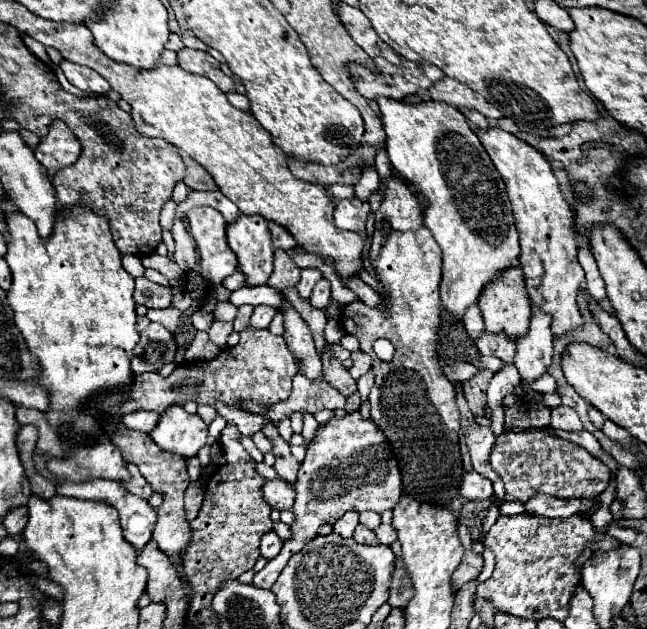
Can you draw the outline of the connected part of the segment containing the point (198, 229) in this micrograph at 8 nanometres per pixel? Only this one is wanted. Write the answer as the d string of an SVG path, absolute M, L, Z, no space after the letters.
M193 207L187 213L187 221L189 221L189 235L195 239L197 251L201 255L201 275L209 283L221 283L227 275L237 271L237 263L235 263L237 257L227 245L227 221L213 207Z

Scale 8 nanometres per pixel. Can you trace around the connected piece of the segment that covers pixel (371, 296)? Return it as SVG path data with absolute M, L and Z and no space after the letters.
M353 277L345 283L351 291L355 291L359 300L370 307L378 308L383 305L383 300L380 296L369 286L367 283L363 283L359 277Z

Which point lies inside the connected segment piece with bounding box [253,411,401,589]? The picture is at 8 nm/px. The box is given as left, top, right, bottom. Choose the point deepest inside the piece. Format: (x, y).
(350, 465)

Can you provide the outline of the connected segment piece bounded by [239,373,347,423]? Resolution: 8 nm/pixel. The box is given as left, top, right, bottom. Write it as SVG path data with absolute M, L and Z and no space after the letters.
M297 373L293 377L293 393L289 399L275 403L271 407L247 401L247 399L243 399L239 405L251 413L263 415L263 417L271 419L273 423L277 423L277 421L291 417L293 413L307 411L313 415L323 409L335 411L335 409L345 407L345 401L347 399L337 389L333 389L323 377L321 379L307 379L303 373Z

